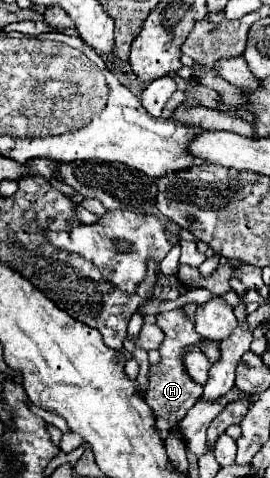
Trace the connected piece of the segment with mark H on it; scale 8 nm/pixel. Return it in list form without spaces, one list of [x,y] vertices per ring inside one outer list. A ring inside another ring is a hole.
[[[174,309],[174,311],[168,311],[168,313],[158,313],[156,325],[164,331],[164,341],[162,341],[162,347],[158,349],[160,355],[162,355],[162,361],[156,363],[156,365],[150,365],[150,373],[148,373],[150,381],[148,381],[148,391],[146,391],[144,399],[150,405],[150,409],[154,411],[156,429],[160,433],[168,433],[178,425],[178,421],[184,419],[186,411],[202,397],[202,385],[194,383],[186,375],[184,365],[182,365],[184,347],[200,341],[202,337],[194,331],[194,323],[180,309]]]

